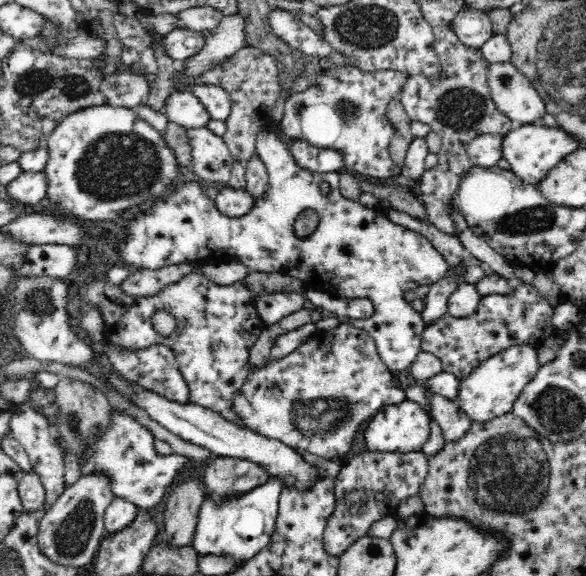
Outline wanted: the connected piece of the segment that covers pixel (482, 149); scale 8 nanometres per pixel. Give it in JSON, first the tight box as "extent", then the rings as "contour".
{"extent":[467,134,503,168],"contour":[[[480,134],[468,144],[467,154],[474,166],[489,168],[498,165],[503,158],[503,136],[500,134]]]}

